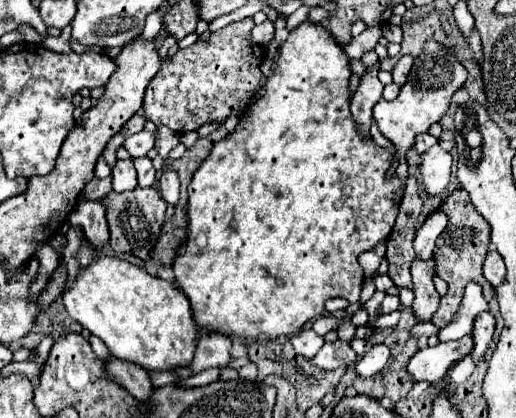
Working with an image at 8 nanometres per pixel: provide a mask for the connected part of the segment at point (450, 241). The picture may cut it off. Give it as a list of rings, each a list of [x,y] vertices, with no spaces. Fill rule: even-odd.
[[[455,190],[451,192],[443,204],[441,204],[441,210],[447,214],[449,218],[449,224],[447,228],[443,230],[443,234],[437,238],[437,246],[435,246],[435,264],[437,264],[437,276],[443,278],[447,284],[449,284],[449,292],[441,298],[441,306],[439,310],[433,314],[431,322],[437,326],[437,328],[443,328],[451,322],[451,318],[455,316],[459,304],[461,304],[461,298],[463,298],[463,290],[469,282],[475,282],[483,288],[483,296],[487,302],[491,302],[493,298],[493,286],[483,278],[481,274],[481,264],[487,256],[487,246],[489,246],[489,226],[485,222],[485,218],[473,208],[469,196],[465,190]]]

